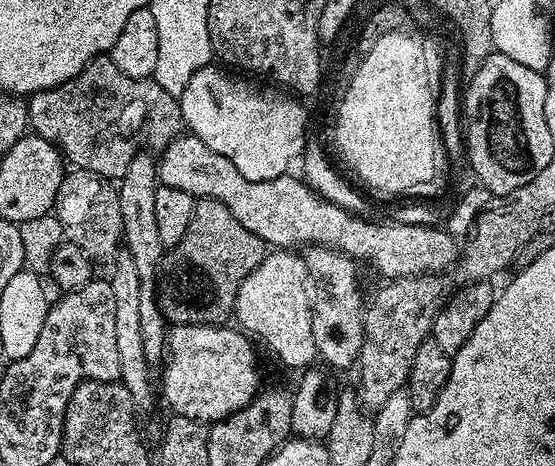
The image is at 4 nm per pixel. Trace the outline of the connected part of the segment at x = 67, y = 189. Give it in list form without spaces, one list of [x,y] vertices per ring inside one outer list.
[[[85,169],[66,172],[60,183],[55,215],[64,229],[64,238],[92,260],[112,258],[118,252],[122,240],[122,215],[117,190],[106,178]]]

